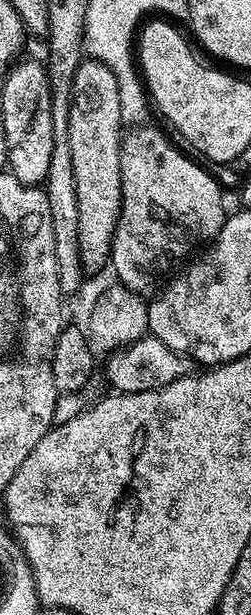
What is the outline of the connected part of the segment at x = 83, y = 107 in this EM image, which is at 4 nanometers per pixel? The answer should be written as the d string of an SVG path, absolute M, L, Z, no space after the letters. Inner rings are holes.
M85 59L77 67L77 75L73 75L68 127L76 185L80 263L91 274L108 264L123 206L121 151L125 122L121 115L121 95L117 95L117 75L113 75L105 63Z

